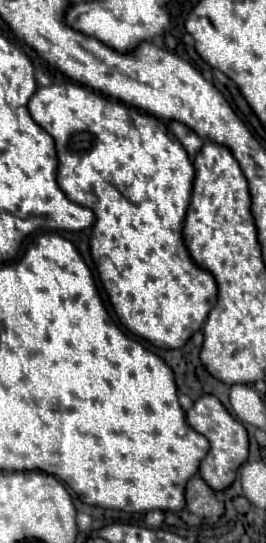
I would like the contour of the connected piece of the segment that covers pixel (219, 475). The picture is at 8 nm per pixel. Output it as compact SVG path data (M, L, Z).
M216 396L198 398L194 402L194 406L186 412L186 420L196 432L206 436L208 442L210 442L210 452L206 454L206 458L200 464L200 476L204 478L204 482L212 490L216 490L216 492L226 490L234 482L238 466L248 458L248 434L246 434L246 428L228 414L228 410L220 404L220 400Z

